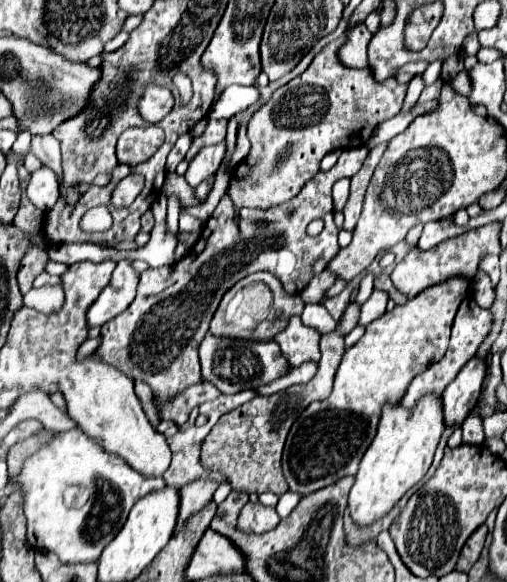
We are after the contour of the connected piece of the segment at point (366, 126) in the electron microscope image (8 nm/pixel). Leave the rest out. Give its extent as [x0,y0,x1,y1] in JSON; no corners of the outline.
[229,35,407,209]

